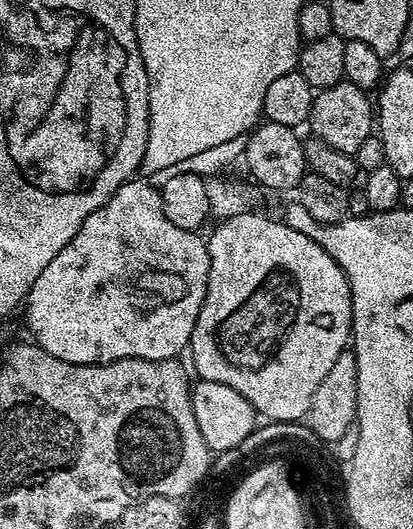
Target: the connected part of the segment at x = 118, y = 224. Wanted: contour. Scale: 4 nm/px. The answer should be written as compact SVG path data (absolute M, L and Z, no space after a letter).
M129 180L122 183L118 192L114 192L114 196L110 196L110 200L106 200L106 204L102 204L102 208L98 208L98 212L90 212L90 216L86 216L82 228L78 228L74 240L70 240L70 244L66 244L66 248L62 248L62 252L58 252L58 256L54 256L54 260L50 260L50 264L46 264L46 268L42 268L42 276L38 276L38 280L34 280L34 288L30 288L23 310L25 309L24 318L28 321L28 330L32 333L31 341L46 352L50 352L50 356L54 356L58 360L66 360L70 364L82 364L83 366L117 362L123 358L166 360L167 358L176 358L179 350L183 346L185 349L192 341L194 324L198 320L198 312L204 303L210 276L207 241L195 230L178 228L175 224L170 224L170 220L166 220L166 212L162 212L159 189L155 185L151 186L148 182L136 181Z

